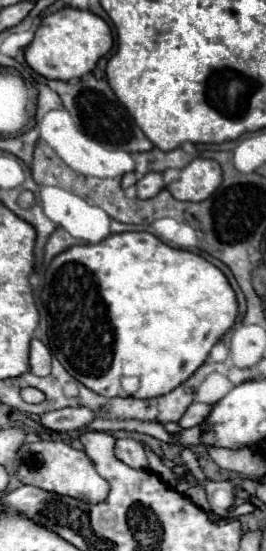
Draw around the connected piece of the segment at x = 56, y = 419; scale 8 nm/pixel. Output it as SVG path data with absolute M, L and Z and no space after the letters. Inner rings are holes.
M86 406L60 408L60 410L52 410L52 412L42 414L42 424L46 428L58 430L58 432L70 432L70 430L86 428L92 420L94 420L94 414Z

